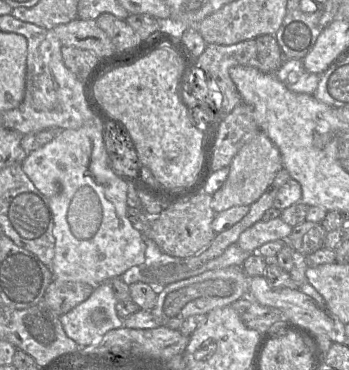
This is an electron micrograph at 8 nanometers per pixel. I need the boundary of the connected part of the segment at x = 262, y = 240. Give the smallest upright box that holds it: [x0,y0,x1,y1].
[237,217,292,253]

